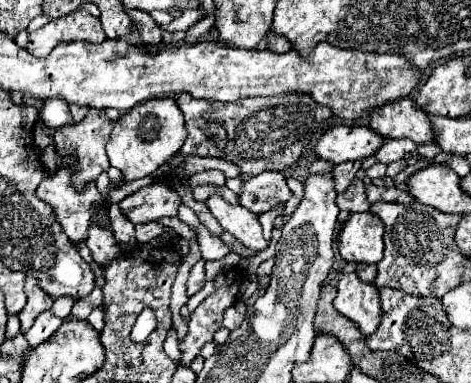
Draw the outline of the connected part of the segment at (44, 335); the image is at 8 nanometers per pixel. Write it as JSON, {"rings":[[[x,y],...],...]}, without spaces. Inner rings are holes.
{"rings":[[[45,311],[43,315],[39,315],[39,317],[35,319],[33,327],[25,333],[25,339],[27,339],[29,347],[33,349],[33,347],[41,345],[43,341],[47,341],[47,339],[51,337],[51,333],[55,333],[55,331],[59,329],[61,323],[63,323],[63,321],[61,321],[59,317],[55,317],[51,311]]]}

